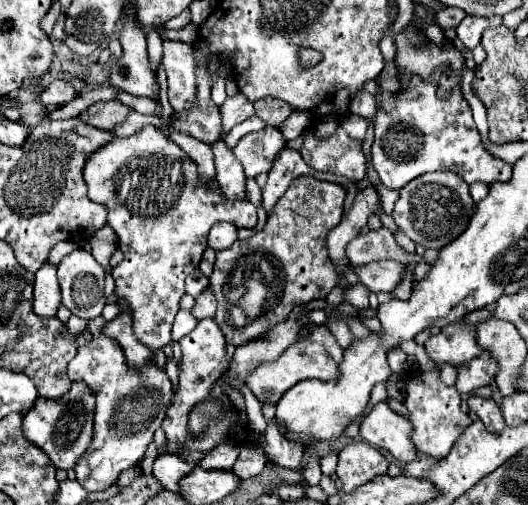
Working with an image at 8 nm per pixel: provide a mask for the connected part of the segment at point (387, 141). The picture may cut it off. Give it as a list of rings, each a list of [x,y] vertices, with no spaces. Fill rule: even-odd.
[[[386,62],[382,74],[380,74],[380,88],[382,88],[382,104],[380,110],[374,118],[374,144],[372,144],[372,164],[380,174],[380,180],[386,188],[400,190],[404,184],[414,180],[420,174],[434,172],[434,170],[454,170],[458,172],[468,184],[482,180],[482,182],[506,182],[512,176],[512,166],[490,156],[480,140],[480,134],[476,130],[476,124],[472,120],[472,112],[468,102],[464,100],[460,88],[452,90],[452,96],[446,100],[440,100],[436,96],[438,88],[438,76],[444,72],[444,68],[434,70],[434,76],[430,80],[418,80],[418,76],[410,76],[410,86],[408,90],[398,94],[398,100],[390,100],[394,92],[398,92],[398,70],[394,68],[392,62]]]

